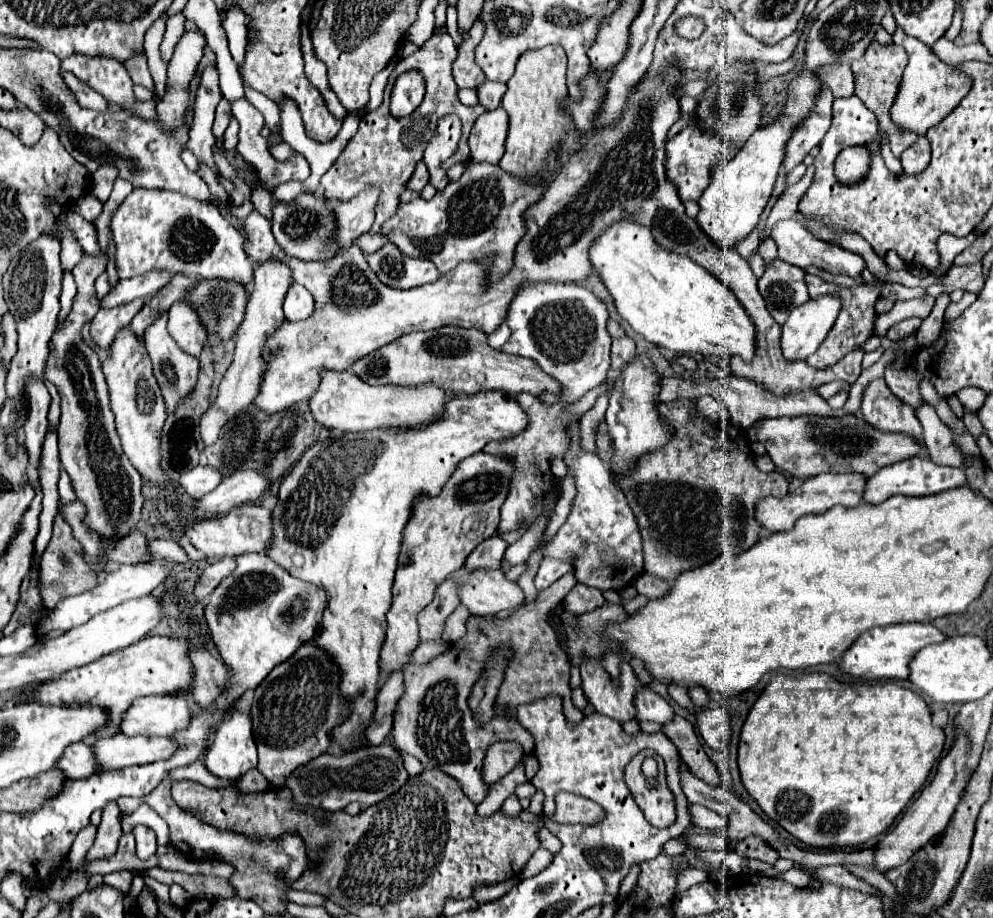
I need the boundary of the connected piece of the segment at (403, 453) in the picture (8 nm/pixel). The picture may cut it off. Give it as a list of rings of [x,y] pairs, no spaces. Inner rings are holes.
[[[480,391],[474,395],[452,397],[444,405],[442,417],[422,429],[372,429],[368,433],[346,433],[332,441],[318,441],[302,455],[294,469],[282,477],[278,505],[272,513],[274,545],[268,555],[294,577],[326,591],[328,615],[322,619],[316,643],[326,649],[340,667],[342,695],[352,699],[350,717],[332,733],[334,741],[340,741],[342,749],[352,751],[358,747],[358,739],[372,721],[380,679],[378,659],[386,635],[386,613],[392,601],[398,549],[402,545],[402,531],[410,519],[414,501],[422,495],[436,497],[446,479],[454,473],[458,461],[482,451],[488,441],[504,441],[514,437],[524,427],[526,413],[514,397],[506,397],[504,391]]]

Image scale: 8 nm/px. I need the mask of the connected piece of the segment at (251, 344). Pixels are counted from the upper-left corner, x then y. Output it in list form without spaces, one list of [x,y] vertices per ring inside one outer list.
[[[266,261],[266,263],[256,267],[256,271],[254,271],[254,291],[248,297],[242,327],[238,327],[238,331],[236,331],[238,341],[236,341],[234,361],[228,367],[228,371],[224,373],[224,379],[218,387],[216,401],[206,409],[206,413],[200,419],[200,435],[202,435],[204,445],[216,443],[216,439],[220,435],[220,429],[226,425],[226,421],[230,417],[234,417],[238,411],[246,409],[254,401],[254,397],[258,393],[258,387],[260,387],[262,373],[266,369],[266,361],[262,361],[262,357],[260,357],[262,345],[264,345],[266,335],[272,333],[274,329],[278,329],[284,321],[282,301],[286,297],[286,291],[290,287],[290,283],[292,283],[290,269],[280,261]]]

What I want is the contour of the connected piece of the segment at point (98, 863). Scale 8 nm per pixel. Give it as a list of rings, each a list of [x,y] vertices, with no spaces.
[[[122,833],[120,841],[118,841],[118,851],[112,857],[90,861],[84,869],[84,875],[90,877],[90,875],[96,875],[96,873],[112,873],[112,871],[122,871],[122,869],[128,869],[128,871],[132,871],[132,869],[149,869],[157,866],[156,856],[151,856],[149,866],[148,863],[149,861],[144,863],[136,857],[134,835],[132,833]]]

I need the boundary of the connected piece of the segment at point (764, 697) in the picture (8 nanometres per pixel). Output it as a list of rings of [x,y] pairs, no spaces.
[[[812,673],[812,675],[800,675],[800,677],[788,677],[788,675],[774,675],[768,687],[762,691],[758,701],[748,713],[748,719],[742,727],[740,735],[740,747],[738,747],[738,767],[742,775],[742,783],[746,791],[756,799],[756,803],[762,807],[762,811],[774,819],[780,827],[784,827],[790,835],[806,843],[808,847],[826,847],[826,849],[836,849],[836,847],[854,847],[860,843],[866,843],[868,839],[884,833],[898,813],[908,805],[912,795],[924,785],[930,769],[934,767],[936,759],[942,755],[946,743],[946,735],[940,727],[932,725],[932,713],[926,701],[906,689],[898,687],[894,683],[840,683],[830,675],[824,673]]]

